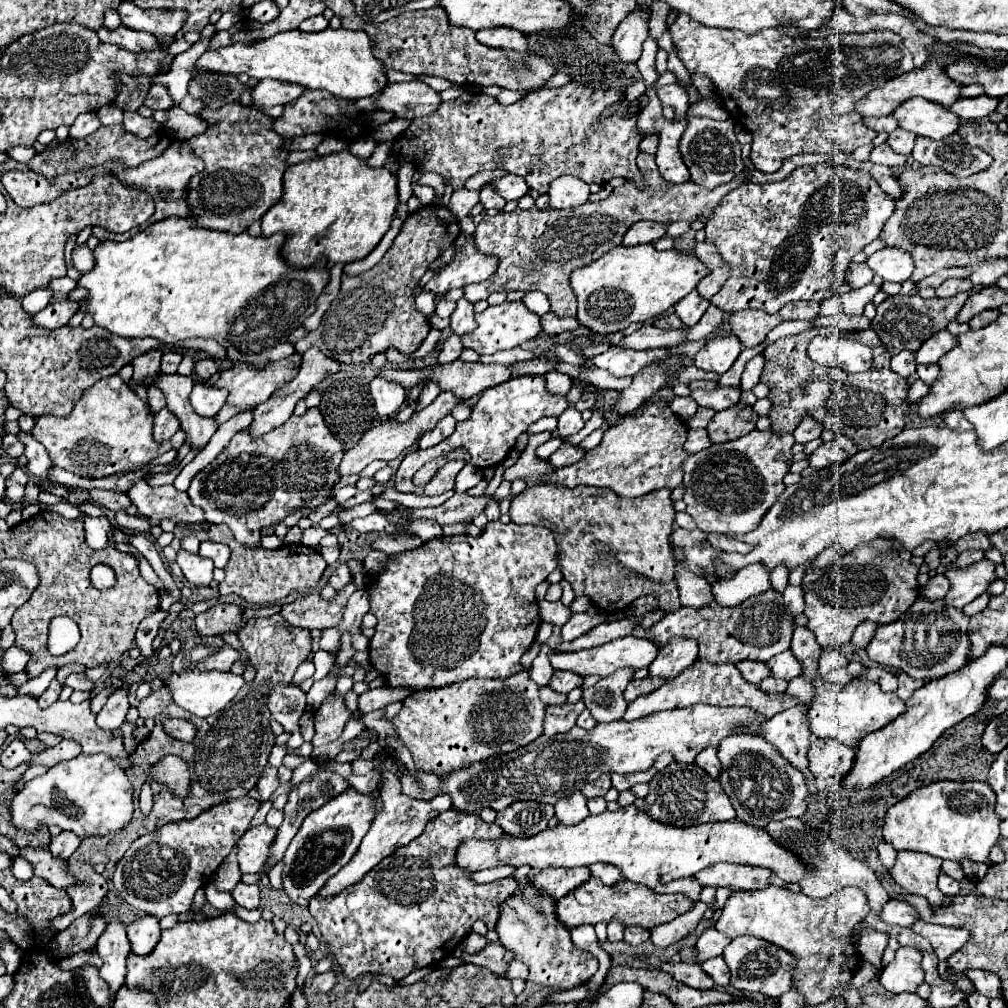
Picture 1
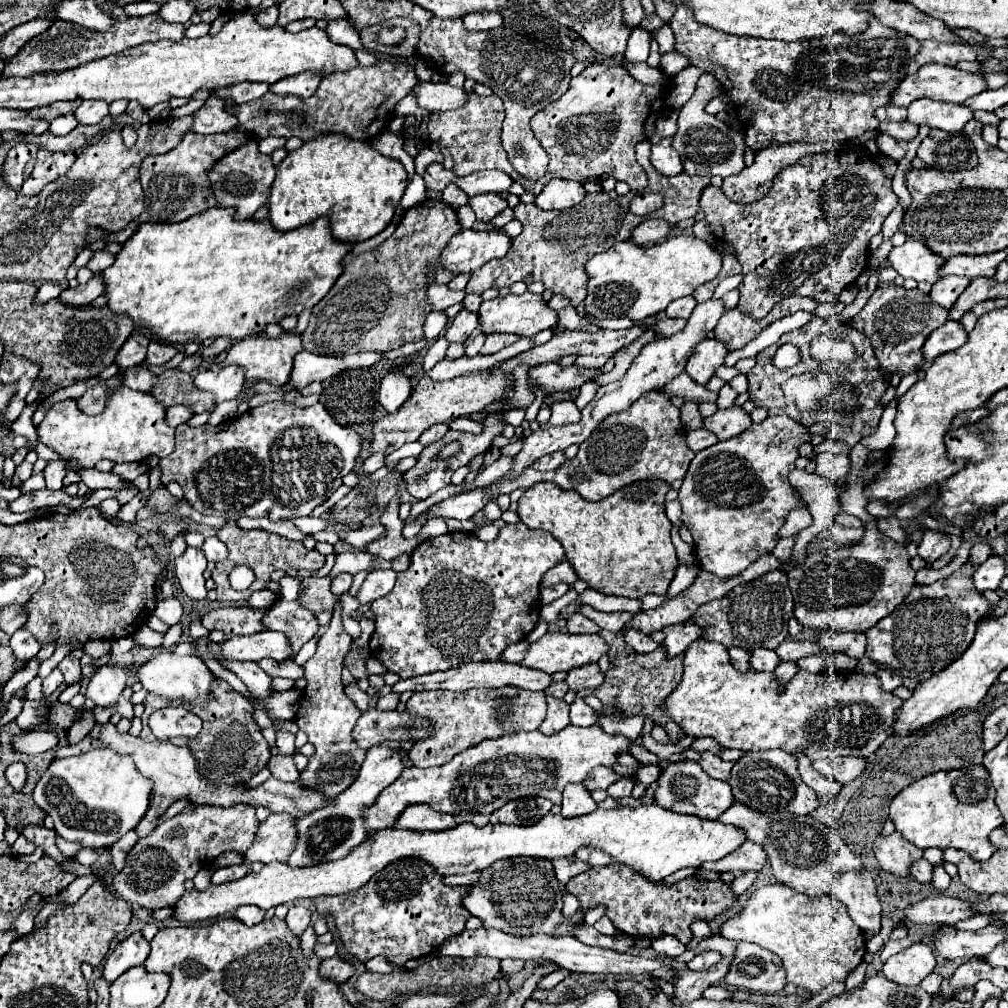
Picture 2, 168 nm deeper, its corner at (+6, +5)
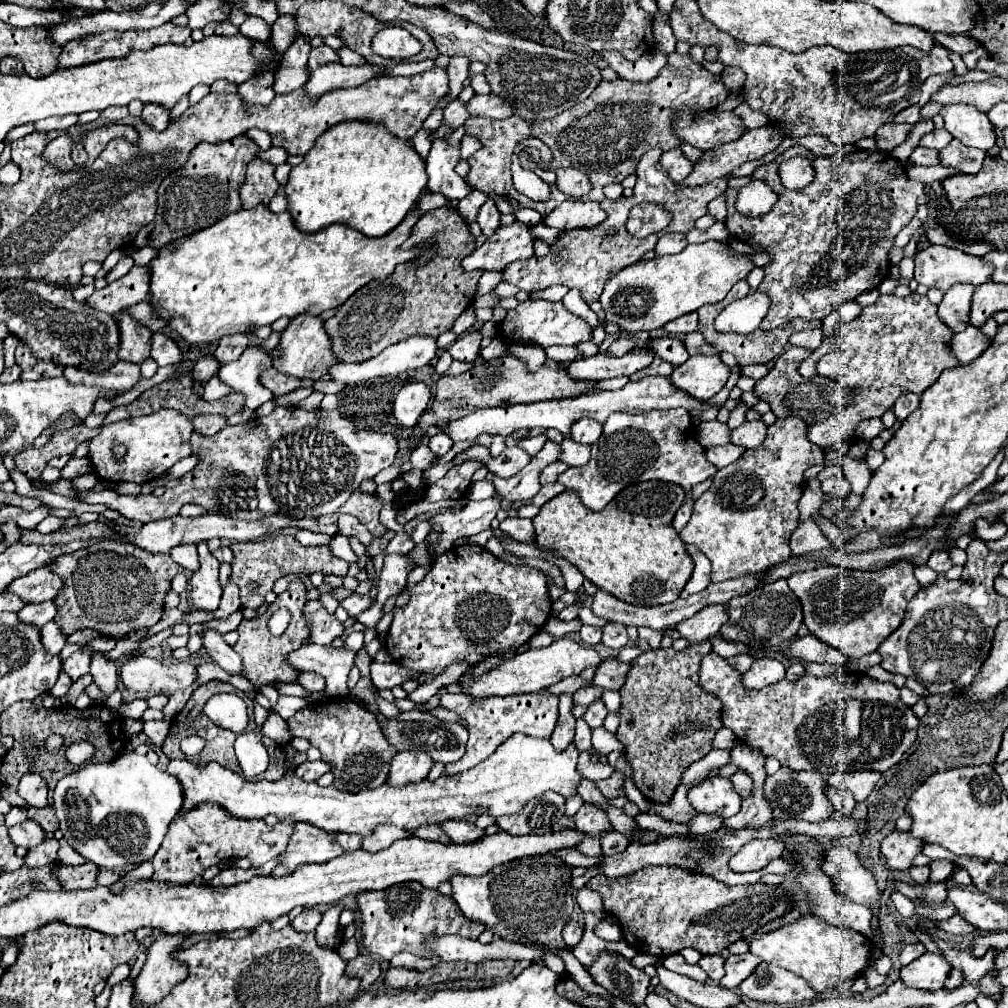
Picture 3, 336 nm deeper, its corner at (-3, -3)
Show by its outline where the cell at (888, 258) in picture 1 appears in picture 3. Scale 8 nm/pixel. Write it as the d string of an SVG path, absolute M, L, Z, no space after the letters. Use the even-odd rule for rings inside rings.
M932 245L916 257L914 279L920 285L950 289L956 283L970 283L974 287L988 283L994 273L994 265L982 257L968 255L954 247Z

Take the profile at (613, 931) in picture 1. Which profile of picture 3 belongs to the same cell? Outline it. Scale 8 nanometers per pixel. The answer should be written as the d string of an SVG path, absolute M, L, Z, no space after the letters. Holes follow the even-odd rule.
M606 921L598 923L598 925L594 927L594 933L596 933L598 937L606 939L606 941L620 941L620 939L622 939L622 929L620 929L620 925L606 923Z

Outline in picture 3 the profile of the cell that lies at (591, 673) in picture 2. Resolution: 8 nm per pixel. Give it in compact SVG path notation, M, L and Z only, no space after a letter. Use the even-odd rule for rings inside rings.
M610 657L610 659L600 663L600 667L594 675L594 685L602 687L602 689L620 691L624 681L626 681L626 675L628 675L630 667L632 667L632 661L630 663L620 663L616 657Z

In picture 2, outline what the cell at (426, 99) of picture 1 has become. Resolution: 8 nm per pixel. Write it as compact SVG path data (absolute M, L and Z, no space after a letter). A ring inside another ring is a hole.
M417 83L411 89L411 95L415 95L417 105L429 113L433 111L447 111L457 109L467 101L467 91L451 87L449 83Z

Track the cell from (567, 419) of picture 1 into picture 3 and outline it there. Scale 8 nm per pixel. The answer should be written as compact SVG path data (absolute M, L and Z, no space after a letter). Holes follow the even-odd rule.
M580 419L576 421L576 425L572 425L572 439L578 443L588 443L592 445L594 441L598 441L602 435L602 423L596 419Z

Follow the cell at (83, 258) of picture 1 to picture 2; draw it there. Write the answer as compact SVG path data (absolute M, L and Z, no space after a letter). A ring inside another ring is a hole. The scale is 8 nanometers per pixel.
M95 251L93 257L89 259L87 267L89 267L93 273L97 273L99 269L105 269L107 265L111 265L111 261L113 261L113 253L109 253L109 251Z

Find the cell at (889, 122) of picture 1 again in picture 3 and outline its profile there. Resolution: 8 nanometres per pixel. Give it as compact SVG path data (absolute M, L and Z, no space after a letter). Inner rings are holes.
M914 105L914 107L908 107L908 109L900 111L900 113L896 115L896 121L898 121L898 123L910 123L910 125L918 123L918 121L920 121L920 107Z

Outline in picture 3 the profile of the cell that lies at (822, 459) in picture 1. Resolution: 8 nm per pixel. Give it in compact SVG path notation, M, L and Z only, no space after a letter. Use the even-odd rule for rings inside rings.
M830 477L830 479L822 481L822 491L830 497L846 499L846 495L850 493L850 483L844 477Z

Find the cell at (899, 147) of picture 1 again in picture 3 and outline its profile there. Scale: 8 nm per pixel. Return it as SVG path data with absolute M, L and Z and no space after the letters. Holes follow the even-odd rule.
M936 129L936 131L930 131L930 133L926 133L924 137L922 137L922 141L920 141L920 145L922 147L932 147L932 149L944 149L950 141L952 141L954 137L946 131L946 129Z

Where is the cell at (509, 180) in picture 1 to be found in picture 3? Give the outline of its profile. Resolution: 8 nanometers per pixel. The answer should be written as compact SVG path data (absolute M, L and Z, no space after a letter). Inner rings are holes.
M434 139L432 149L426 157L428 189L442 193L448 199L462 199L470 193L470 185L454 173L460 161L460 145L448 145L446 139Z

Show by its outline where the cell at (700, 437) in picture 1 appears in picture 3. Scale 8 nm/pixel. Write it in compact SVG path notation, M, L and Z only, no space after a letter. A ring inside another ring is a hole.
M730 443L730 445L722 445L722 447L710 447L706 451L706 455L708 455L708 461L712 465L716 465L718 469L722 469L724 465L730 465L730 463L738 461L744 451L746 451L744 447L738 447L738 445Z

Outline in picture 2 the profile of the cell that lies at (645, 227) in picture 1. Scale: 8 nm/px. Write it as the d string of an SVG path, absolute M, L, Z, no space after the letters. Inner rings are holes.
M645 219L639 223L631 235L631 241L635 245L645 245L645 243L659 243L663 241L671 231L671 225L663 219Z

